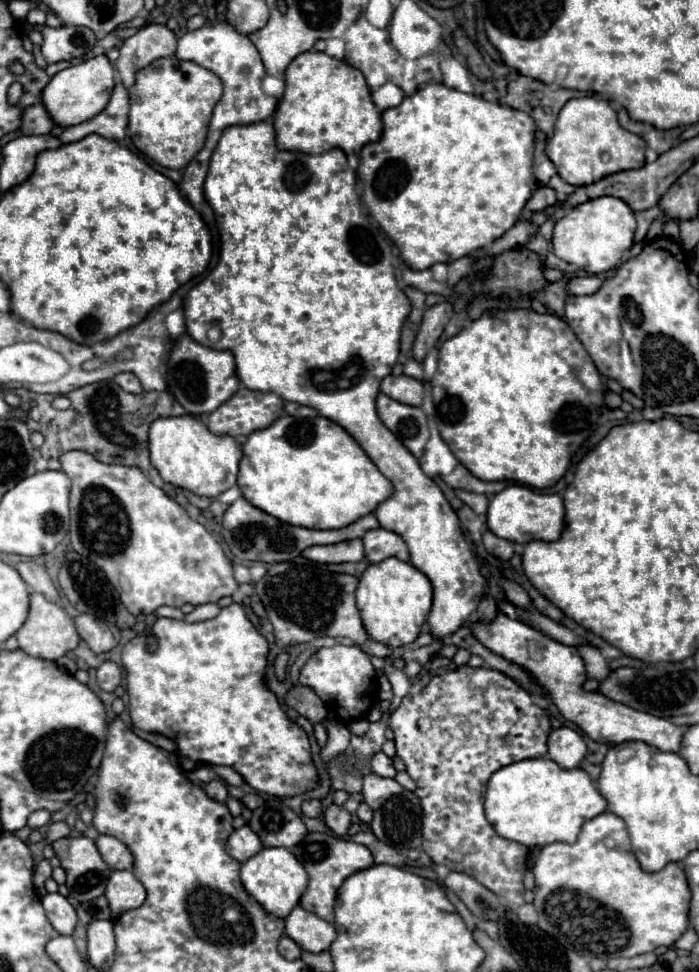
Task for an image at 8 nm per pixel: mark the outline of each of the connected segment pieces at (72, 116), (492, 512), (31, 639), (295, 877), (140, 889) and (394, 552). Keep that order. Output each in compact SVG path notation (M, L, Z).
M100 54L100 56L88 58L84 62L72 64L66 70L60 70L44 88L42 104L48 110L48 114L56 126L68 128L68 126L82 124L82 122L94 118L96 114L100 114L100 110L104 110L104 106L110 100L112 88L114 88L114 66L108 62L108 58L104 54Z
M512 484L490 500L486 524L498 538L510 542L518 542L518 544L528 544L532 540L554 542L560 538L564 526L562 498L558 494L538 494L520 484Z
M34 592L30 594L30 614L22 628L16 632L18 646L30 654L32 658L44 658L44 660L58 660L66 652L74 650L80 642L80 636L76 634L74 622L68 618L68 614L54 602L46 600L42 594Z
M262 848L256 856L242 862L240 880L244 882L248 894L252 894L264 910L276 914L278 918L286 918L298 906L300 896L308 886L308 874L304 874L304 868L296 862L292 852L284 848Z
M114 870L106 886L106 898L112 916L118 918L120 914L142 906L146 900L146 890L130 870Z
M376 528L376 530L368 530L362 540L364 540L366 560L370 564L382 562L382 560L386 560L390 556L396 556L398 560L404 560L404 562L410 558L406 542L396 532Z

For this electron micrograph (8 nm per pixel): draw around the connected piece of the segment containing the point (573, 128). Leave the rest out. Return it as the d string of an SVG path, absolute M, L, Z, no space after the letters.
M584 96L568 100L560 110L554 136L546 146L546 154L554 162L562 180L572 186L586 186L610 174L644 166L644 146L646 142L640 136L618 124L616 112L606 100Z

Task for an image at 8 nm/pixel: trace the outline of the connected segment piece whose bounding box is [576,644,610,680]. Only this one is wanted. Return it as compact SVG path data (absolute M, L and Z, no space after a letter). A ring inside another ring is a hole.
M580 644L576 646L584 664L586 664L586 672L588 672L588 678L596 678L596 680L604 680L608 674L610 674L610 668L608 668L608 662L604 660L604 656L600 654L600 650L592 644Z

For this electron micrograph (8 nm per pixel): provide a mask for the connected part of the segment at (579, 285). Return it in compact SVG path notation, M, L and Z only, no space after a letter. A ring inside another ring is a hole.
M582 276L582 278L572 278L568 282L568 290L574 296L586 296L586 294L596 294L604 282L598 276Z

